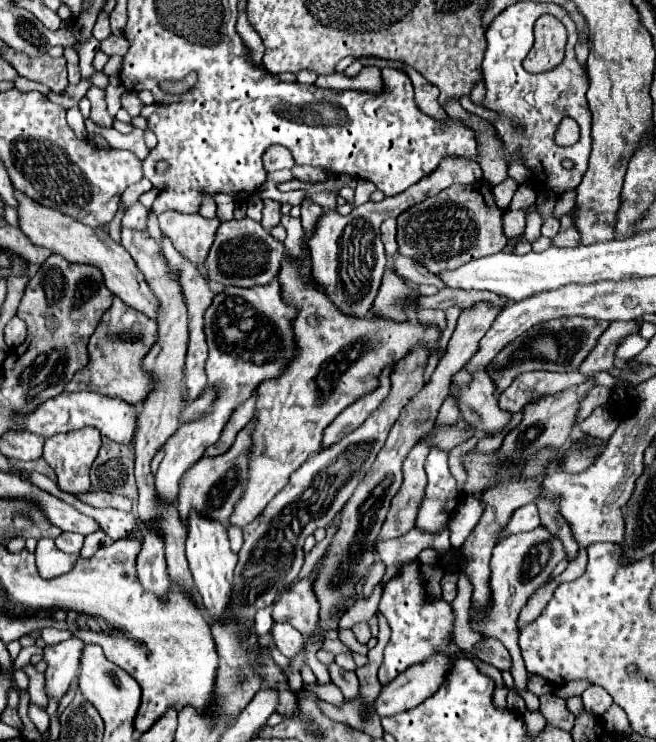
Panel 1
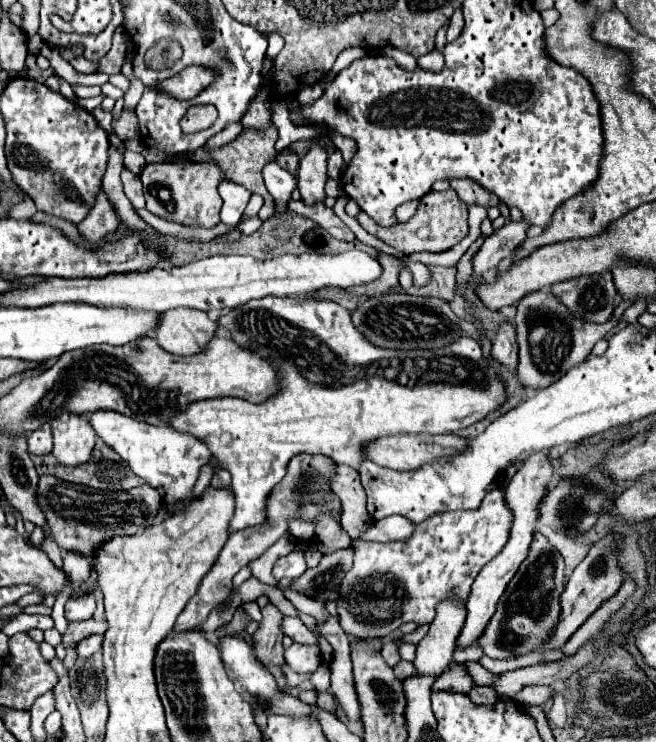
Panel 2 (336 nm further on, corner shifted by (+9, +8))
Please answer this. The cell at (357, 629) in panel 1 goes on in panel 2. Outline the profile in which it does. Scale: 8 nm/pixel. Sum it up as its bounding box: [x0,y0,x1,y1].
[316,691,338,712]

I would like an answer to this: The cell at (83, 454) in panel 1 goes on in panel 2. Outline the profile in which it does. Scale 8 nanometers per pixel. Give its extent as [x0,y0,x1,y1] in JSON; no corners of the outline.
[52,412,96,466]

